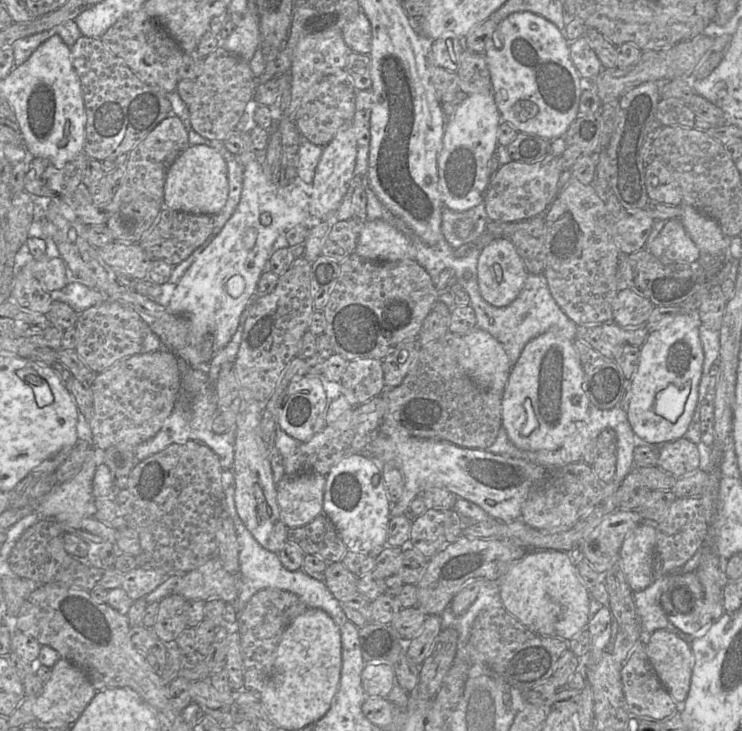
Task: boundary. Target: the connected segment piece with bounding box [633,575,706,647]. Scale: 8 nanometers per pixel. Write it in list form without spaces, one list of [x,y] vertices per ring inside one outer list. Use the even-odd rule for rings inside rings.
[[[673,575],[656,577],[644,590],[633,592],[638,622],[644,635],[650,635],[658,629],[665,629],[677,635],[691,647],[692,641],[706,632],[698,630],[695,634],[689,635],[668,620],[661,607],[660,599],[663,591],[672,581]]]

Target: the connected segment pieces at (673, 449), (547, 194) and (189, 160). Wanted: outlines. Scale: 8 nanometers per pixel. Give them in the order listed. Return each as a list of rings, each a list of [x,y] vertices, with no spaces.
[[[680,438],[659,446],[657,467],[680,478],[694,472],[700,466],[700,453],[696,444]]]
[[[547,154],[535,163],[511,160],[498,168],[490,176],[484,193],[488,217],[496,222],[515,222],[537,215],[544,215],[559,192],[558,181],[561,174],[561,157]]]
[[[189,145],[167,171],[163,206],[194,214],[217,215],[228,198],[227,165],[221,154],[206,145]]]

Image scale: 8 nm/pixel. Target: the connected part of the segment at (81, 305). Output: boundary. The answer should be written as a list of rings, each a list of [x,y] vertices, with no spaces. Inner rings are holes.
[[[78,281],[69,283],[60,290],[50,292],[52,300],[67,303],[78,314],[92,306],[108,301],[103,293]]]

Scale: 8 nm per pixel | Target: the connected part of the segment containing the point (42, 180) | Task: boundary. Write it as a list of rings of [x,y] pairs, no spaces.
[[[81,153],[62,168],[56,168],[51,161],[45,158],[33,158],[29,165],[29,171],[24,177],[24,191],[28,194],[41,197],[56,197],[70,195],[77,190],[82,182],[88,157]]]

